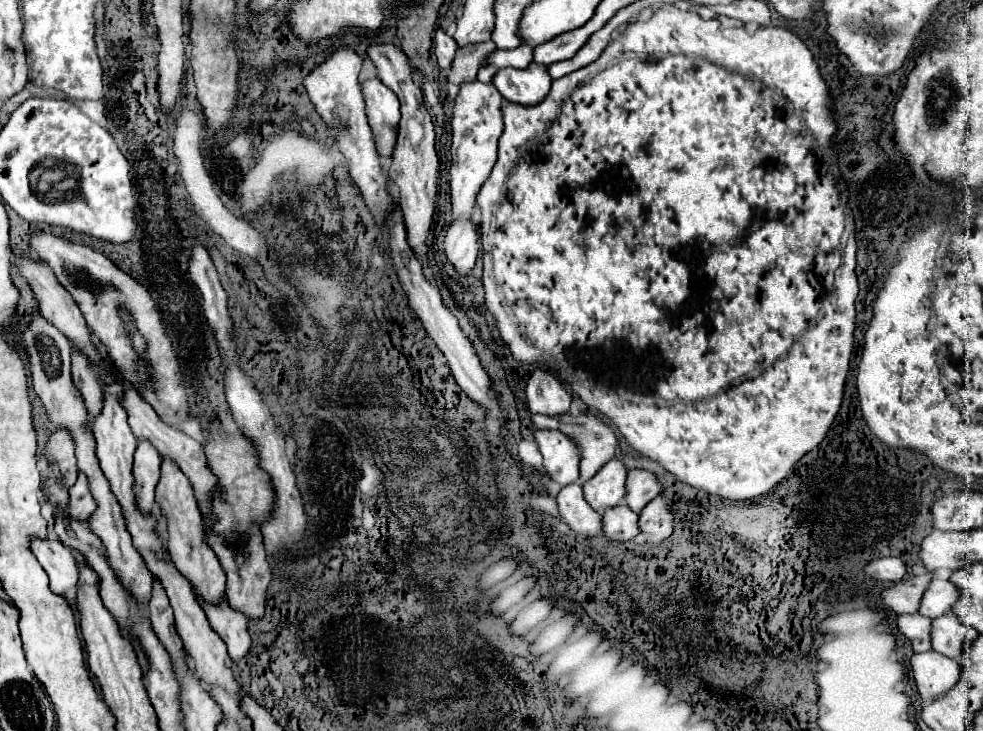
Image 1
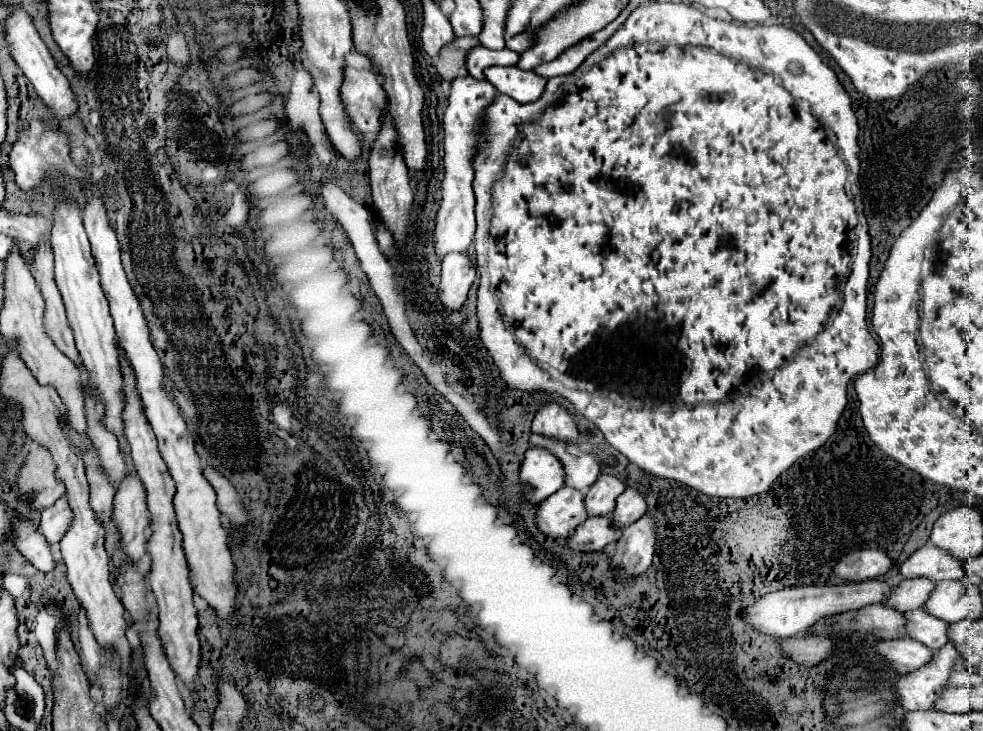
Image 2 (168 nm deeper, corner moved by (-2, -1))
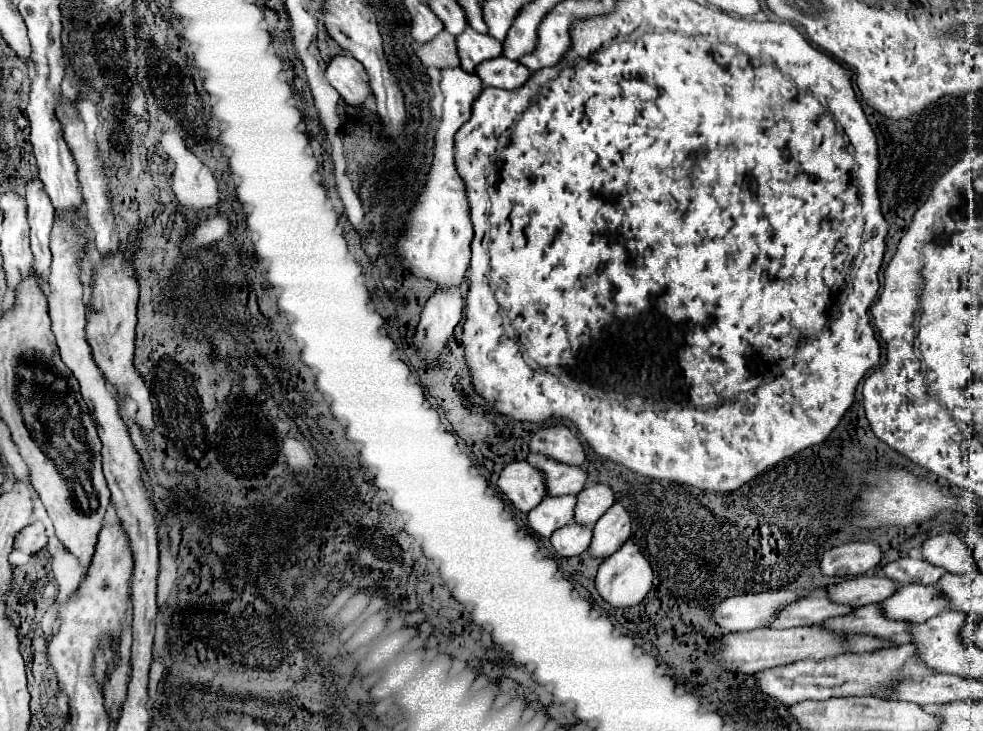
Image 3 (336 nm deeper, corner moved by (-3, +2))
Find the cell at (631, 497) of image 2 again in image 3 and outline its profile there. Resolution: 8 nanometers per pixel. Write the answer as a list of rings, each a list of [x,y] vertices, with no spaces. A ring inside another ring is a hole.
[[[615,502],[593,526],[593,538],[587,554],[593,558],[607,558],[617,552],[629,538],[631,518],[627,510]]]

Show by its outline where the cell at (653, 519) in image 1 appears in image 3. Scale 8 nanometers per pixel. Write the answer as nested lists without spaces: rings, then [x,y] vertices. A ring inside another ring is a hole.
[[[627,540],[623,544],[623,548],[619,548],[615,554],[611,554],[609,558],[605,558],[599,566],[597,578],[595,578],[595,588],[599,592],[599,596],[609,602],[615,608],[627,608],[627,606],[637,606],[651,590],[651,580],[653,580],[653,572],[651,572],[651,564],[649,560],[641,554],[639,546],[635,546],[631,540]]]

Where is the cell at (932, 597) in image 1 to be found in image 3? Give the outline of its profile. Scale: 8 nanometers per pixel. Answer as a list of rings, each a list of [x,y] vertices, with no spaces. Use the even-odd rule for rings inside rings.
[[[857,576],[827,586],[827,596],[837,604],[861,608],[865,604],[879,604],[891,596],[897,586],[899,584],[885,580],[885,576]]]

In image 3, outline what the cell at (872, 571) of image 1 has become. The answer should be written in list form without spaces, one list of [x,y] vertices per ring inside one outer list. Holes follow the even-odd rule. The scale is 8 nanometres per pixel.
[[[849,542],[827,550],[819,562],[819,568],[825,576],[847,578],[865,574],[873,570],[879,562],[881,562],[881,548],[877,544]],[[845,570],[859,570],[859,572],[845,572]]]

